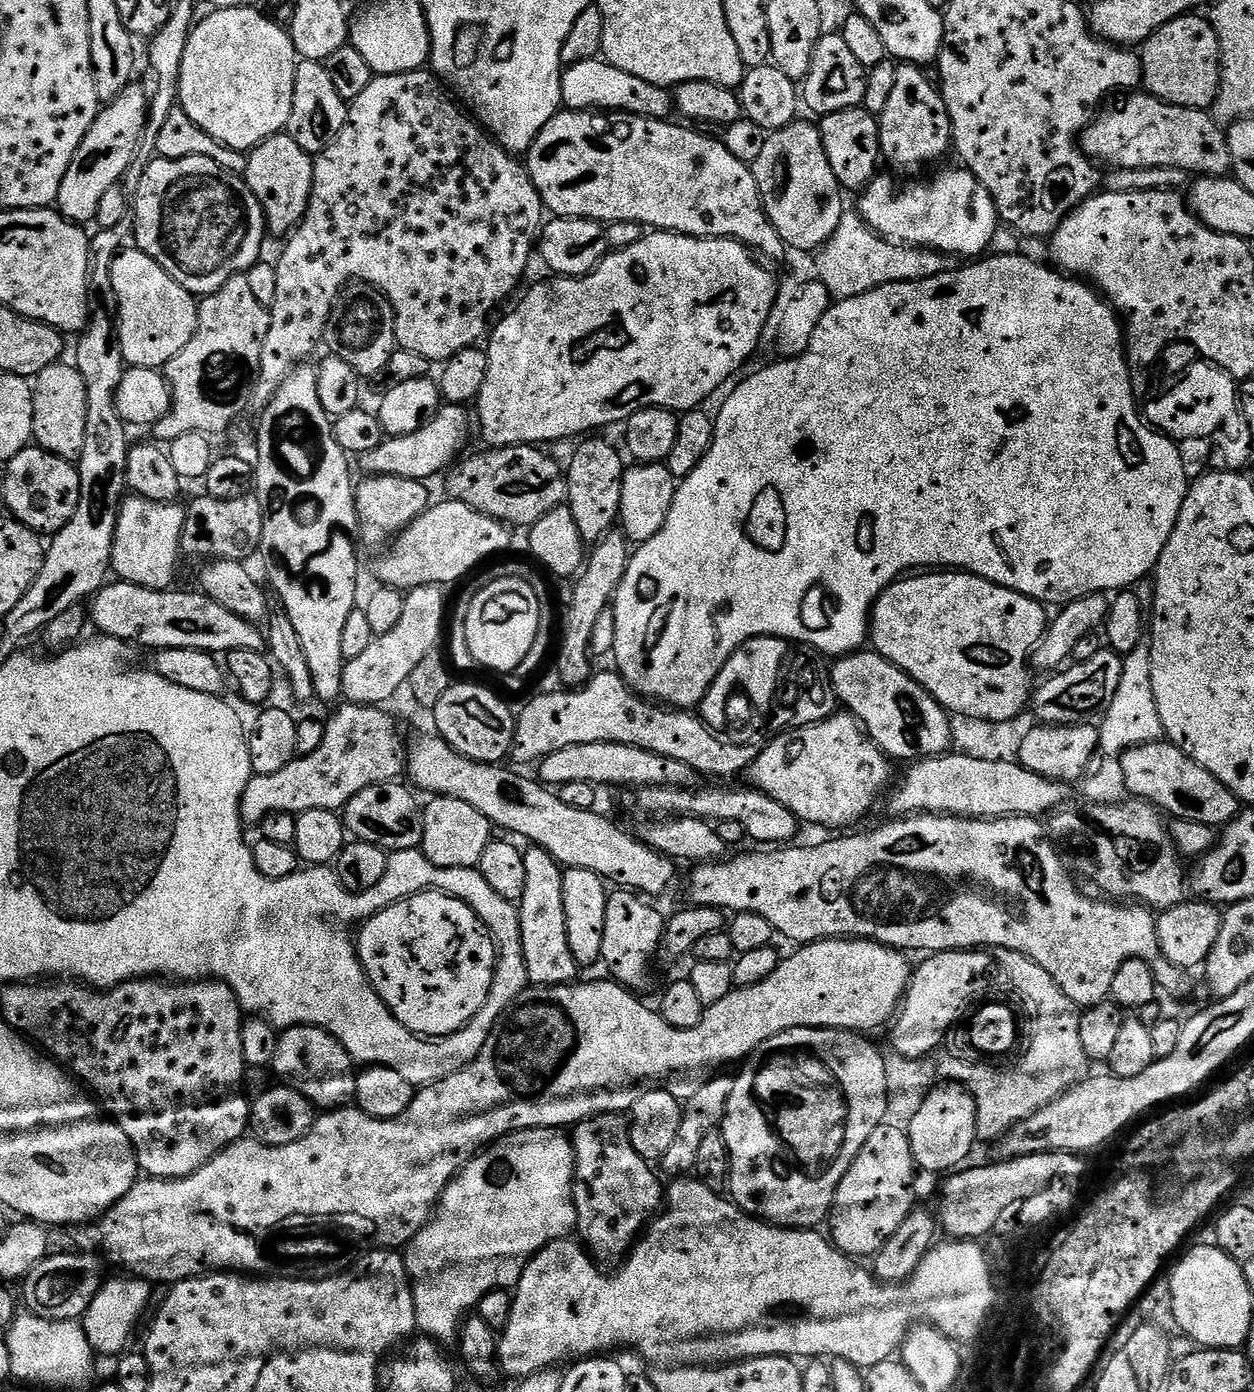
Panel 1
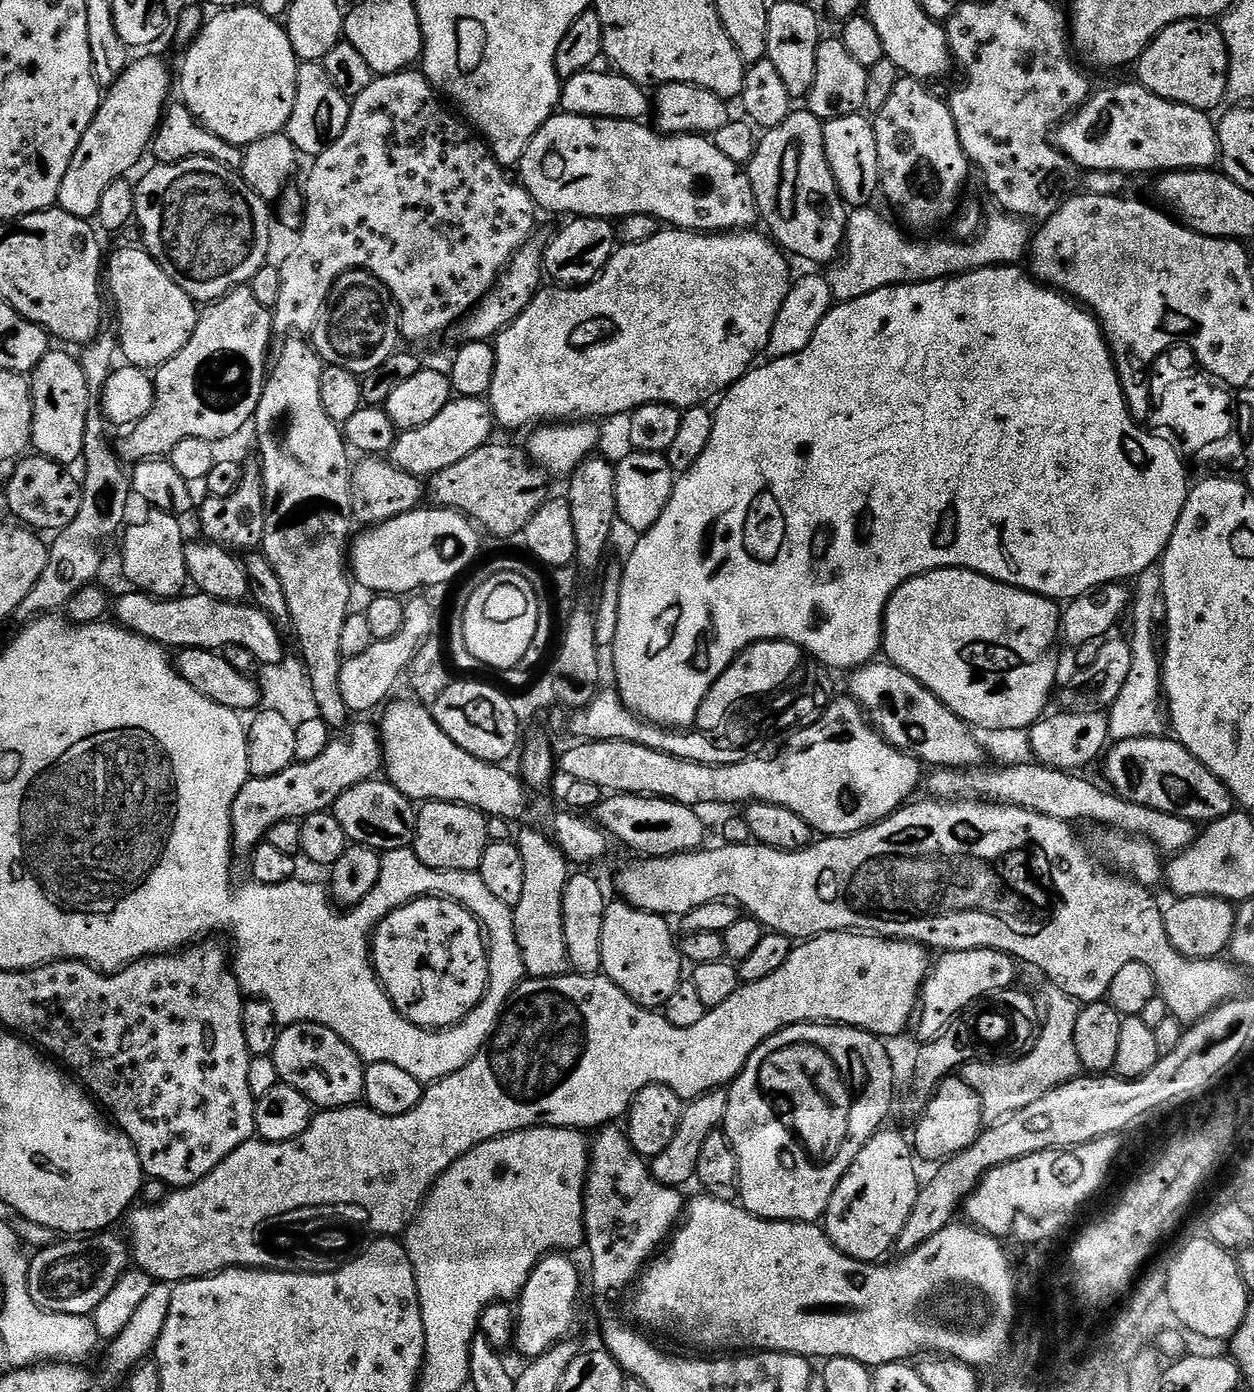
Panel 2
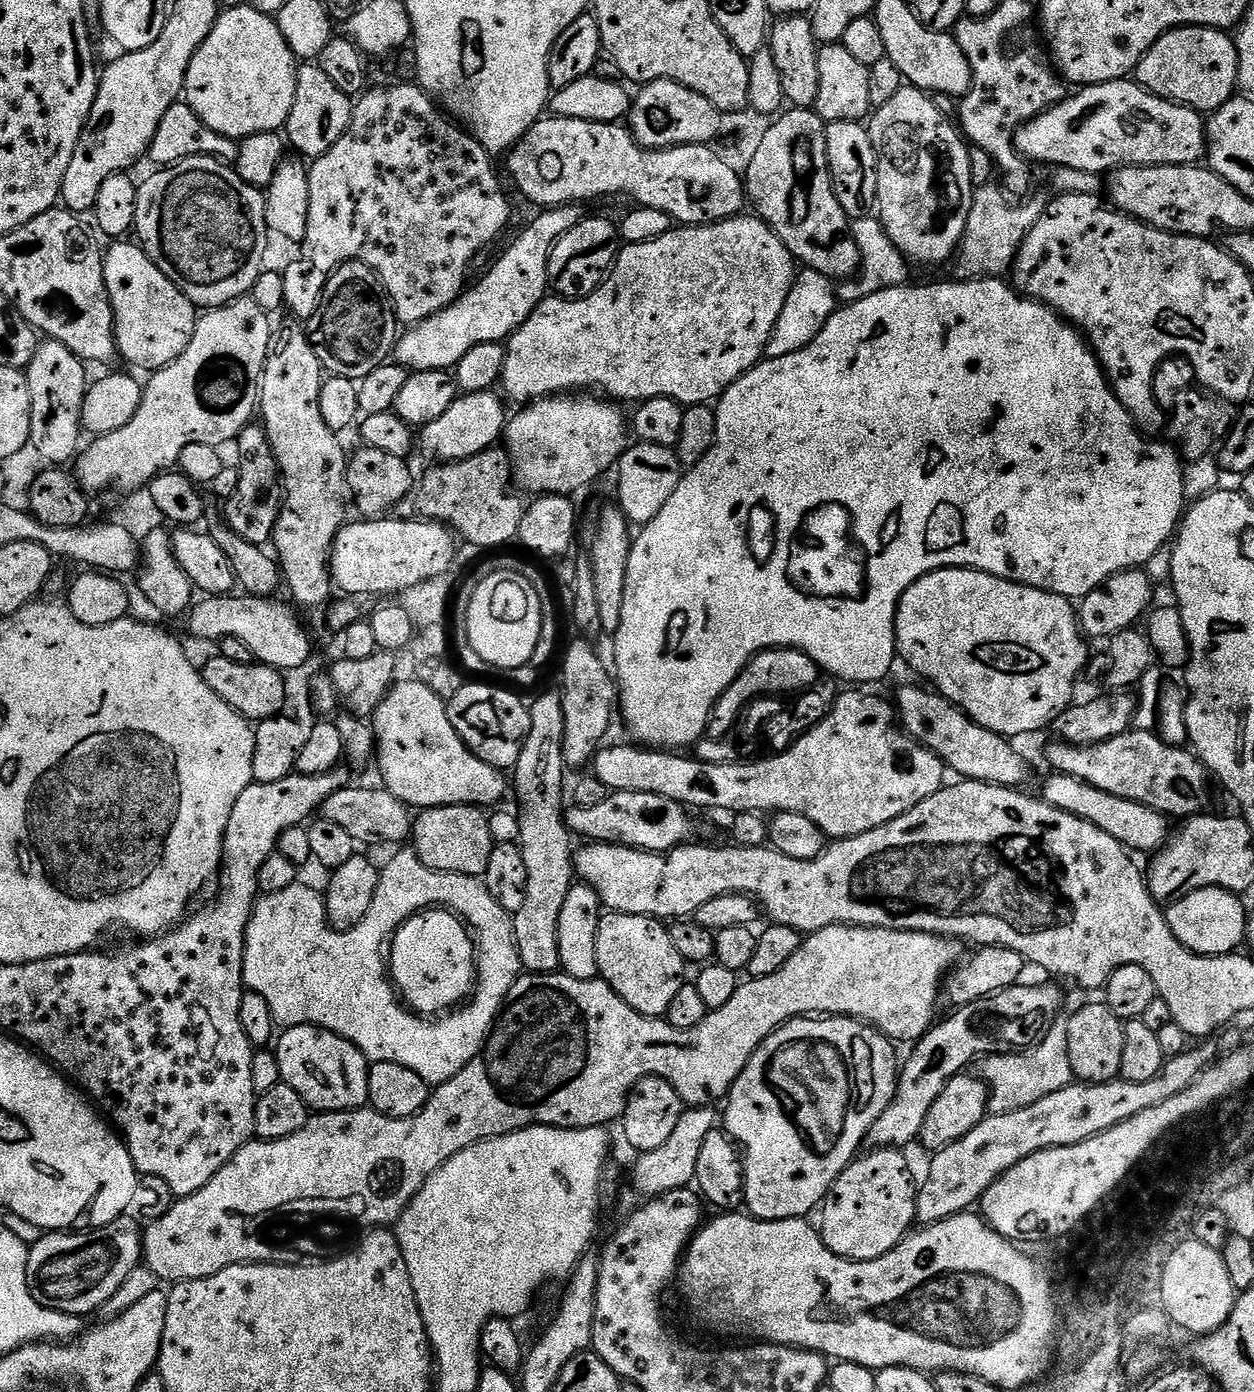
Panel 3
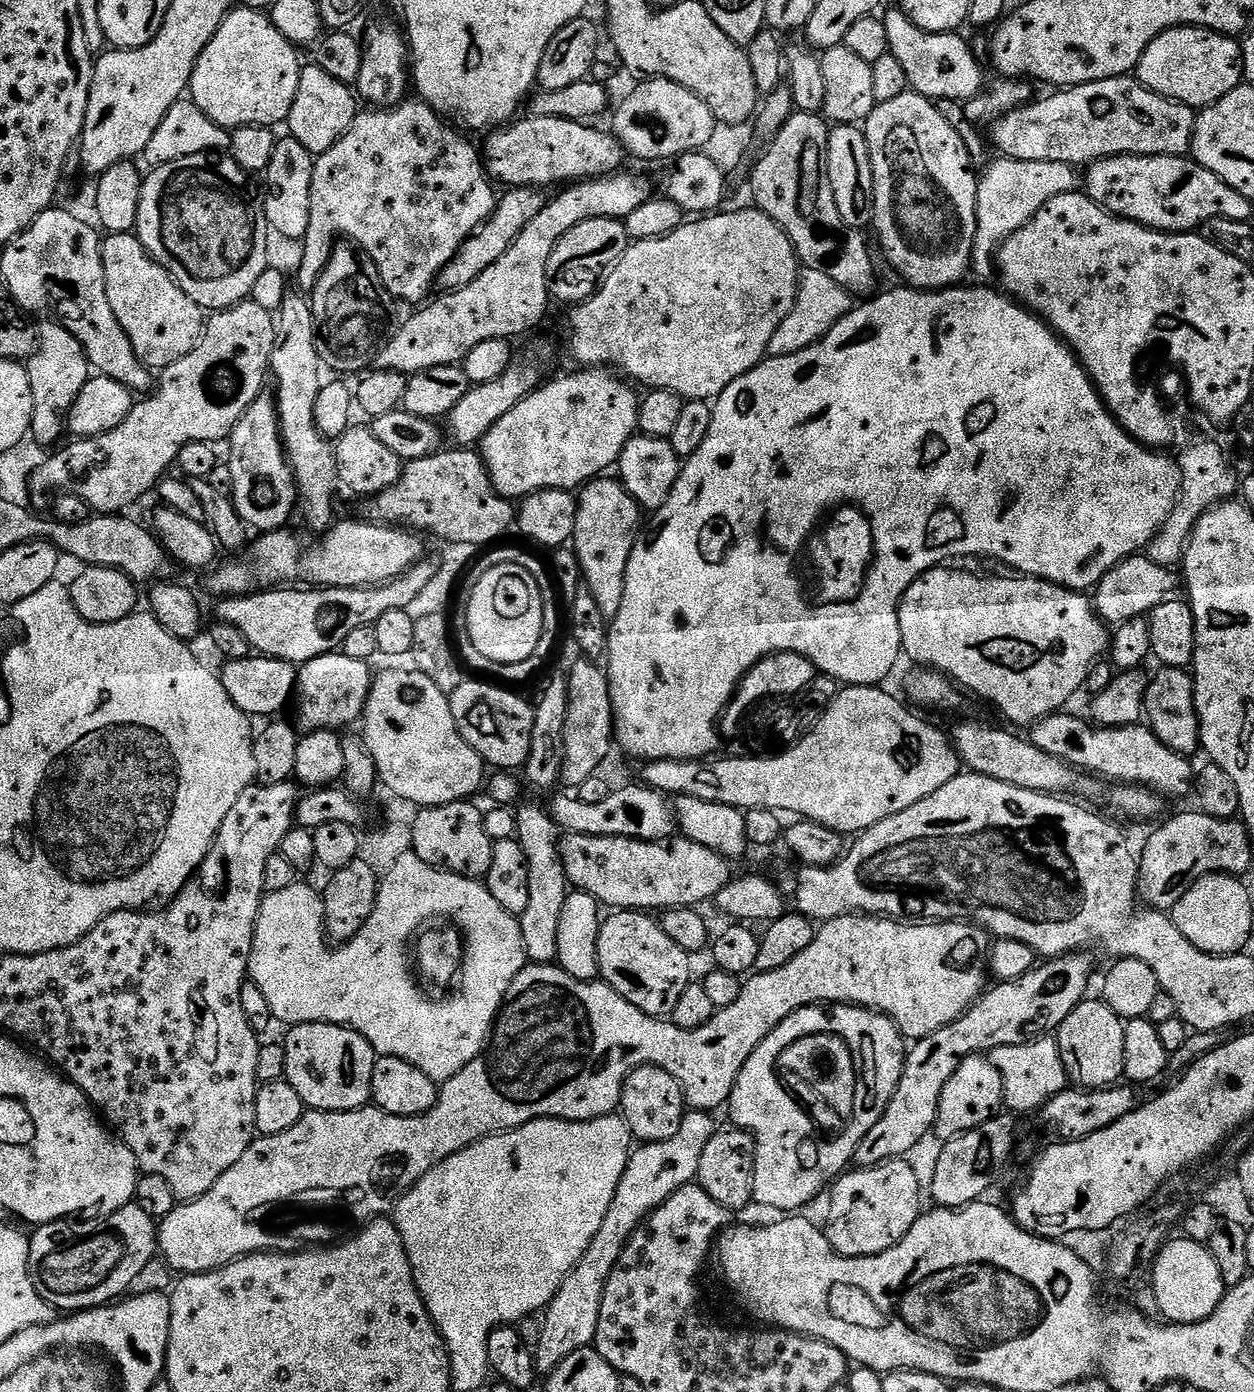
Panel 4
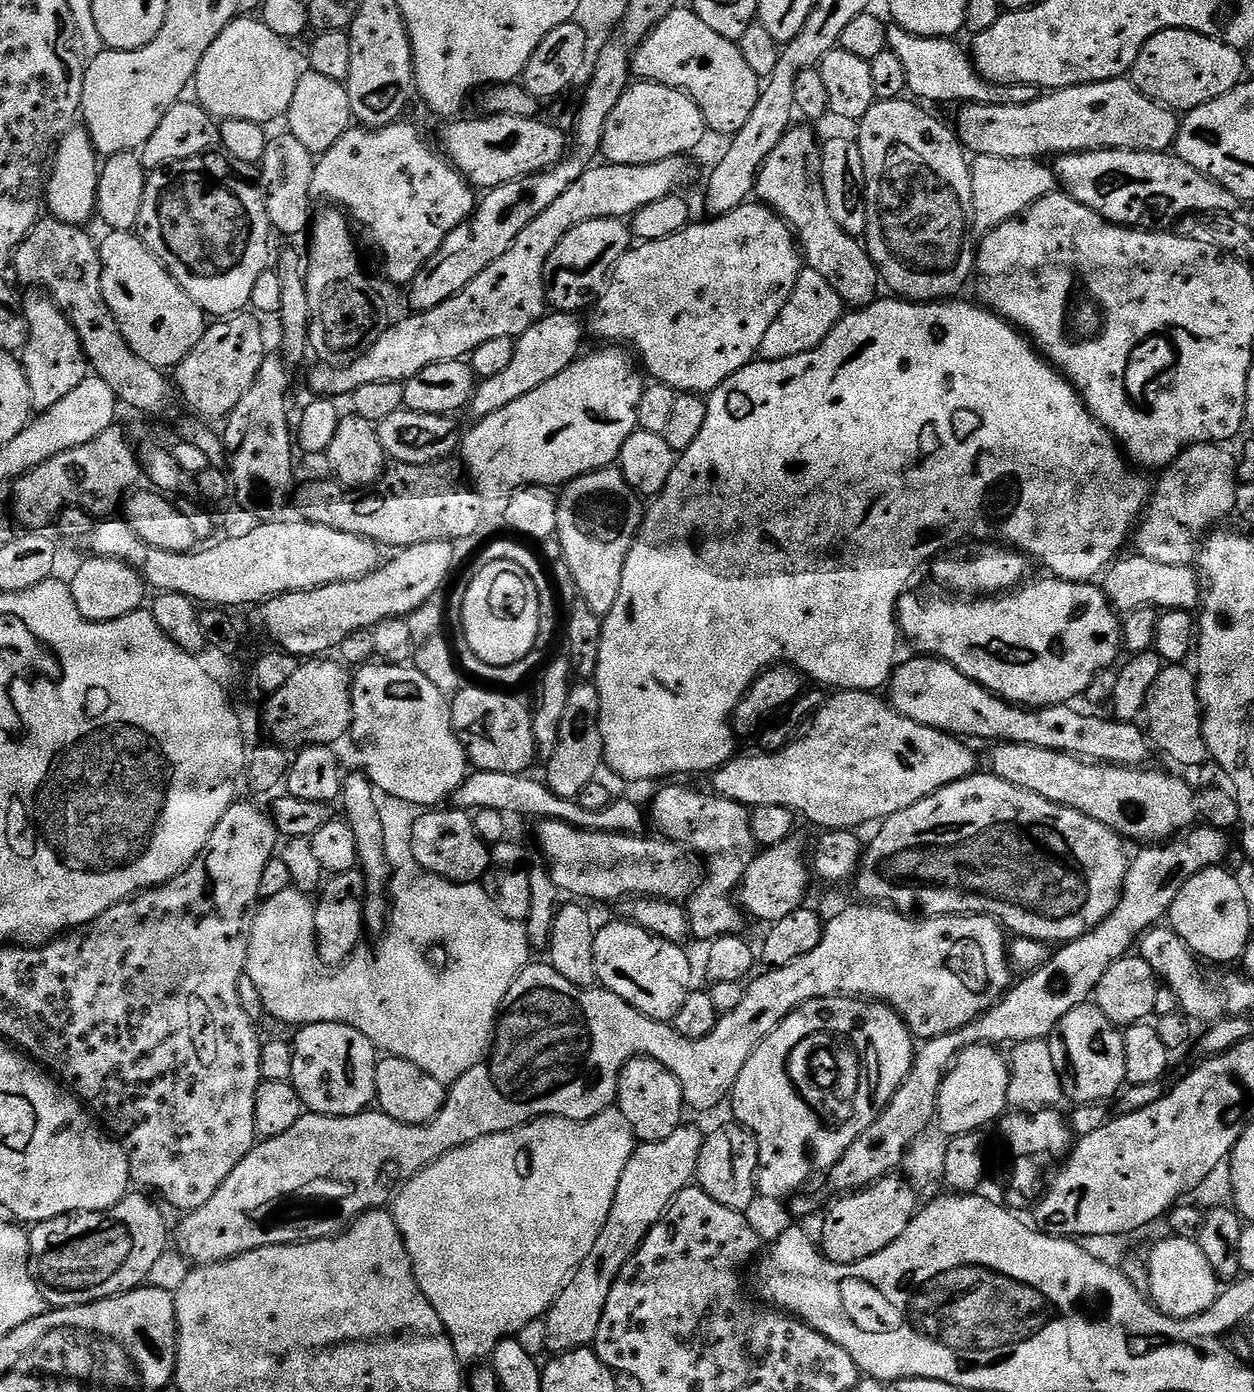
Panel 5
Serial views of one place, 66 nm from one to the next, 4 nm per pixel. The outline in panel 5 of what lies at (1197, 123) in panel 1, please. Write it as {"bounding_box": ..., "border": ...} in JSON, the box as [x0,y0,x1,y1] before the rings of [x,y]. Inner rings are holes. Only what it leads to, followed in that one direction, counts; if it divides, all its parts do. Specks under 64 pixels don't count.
{"bounding_box":[954,78,1181,160],"border":[[[1128,78],[1057,88],[1028,105],[971,103],[957,112],[960,113],[954,131],[969,153],[1027,160],[1056,158],[1069,152],[1096,152],[1100,148],[1166,152],[1175,145],[1181,122],[1173,109],[1143,96]]]}

